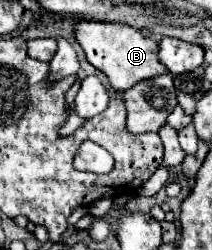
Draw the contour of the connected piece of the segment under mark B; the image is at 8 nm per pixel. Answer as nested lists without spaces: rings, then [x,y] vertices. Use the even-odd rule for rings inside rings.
[[[76,20],[74,38],[86,52],[86,60],[100,72],[106,74],[110,86],[118,92],[134,86],[140,80],[164,74],[166,68],[158,60],[158,42],[134,30],[126,22],[108,20]]]

